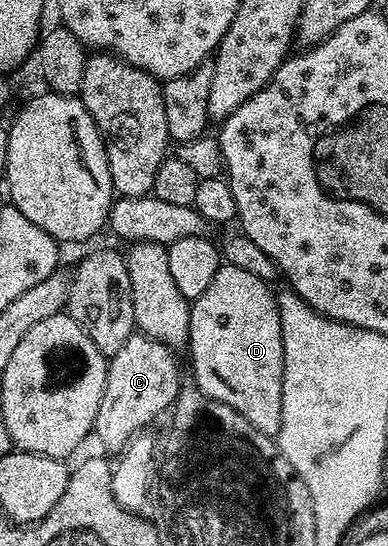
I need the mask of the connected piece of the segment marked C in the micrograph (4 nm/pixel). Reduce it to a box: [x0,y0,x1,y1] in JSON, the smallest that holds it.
[94,334,179,452]

